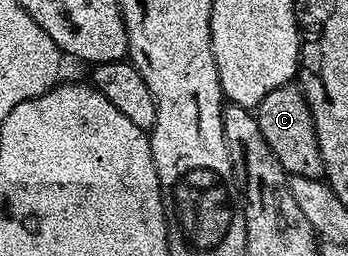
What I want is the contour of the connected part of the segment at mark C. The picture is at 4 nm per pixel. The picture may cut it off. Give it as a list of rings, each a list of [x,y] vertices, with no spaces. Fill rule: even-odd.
[[[298,84],[282,85],[277,87],[277,91],[269,91],[269,95],[261,99],[257,116],[265,143],[269,143],[273,155],[277,155],[281,167],[287,174],[293,177],[322,178],[324,176],[315,120],[307,97]]]

